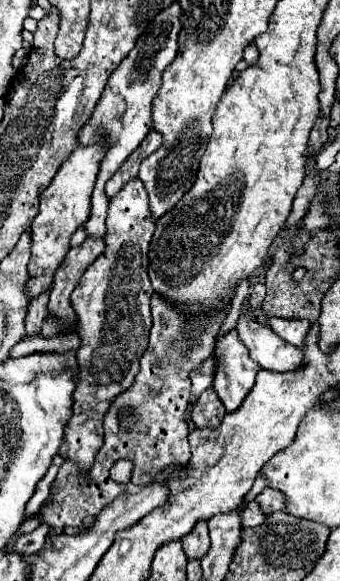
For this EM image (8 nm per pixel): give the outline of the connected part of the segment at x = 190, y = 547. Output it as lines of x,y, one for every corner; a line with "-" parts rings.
200,520
194,526
194,532
190,532
190,536
182,536
182,546
188,558
202,558
210,546
210,538
208,538
208,522

